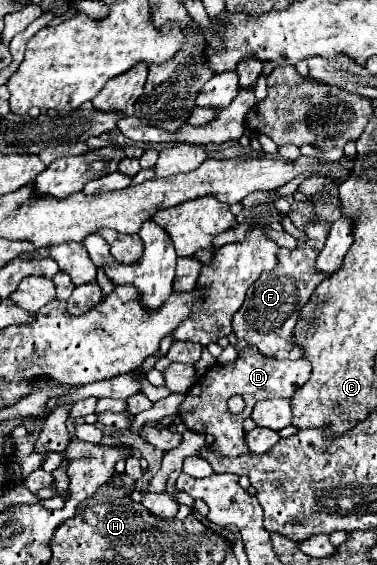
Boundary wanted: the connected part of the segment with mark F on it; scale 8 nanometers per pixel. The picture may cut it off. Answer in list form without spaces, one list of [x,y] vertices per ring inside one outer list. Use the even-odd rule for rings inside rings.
[[[317,221],[317,223],[305,223],[303,233],[307,235],[305,241],[297,239],[295,249],[279,249],[277,265],[273,271],[263,273],[249,289],[245,303],[233,317],[233,331],[237,339],[245,341],[247,345],[255,345],[263,355],[275,357],[275,359],[299,359],[303,357],[303,349],[299,349],[291,341],[291,331],[297,323],[297,317],[303,309],[303,305],[309,301],[315,287],[327,279],[325,273],[315,273],[315,257],[319,255],[319,249],[323,249],[323,241],[327,239],[327,233],[331,229],[331,223]]]

